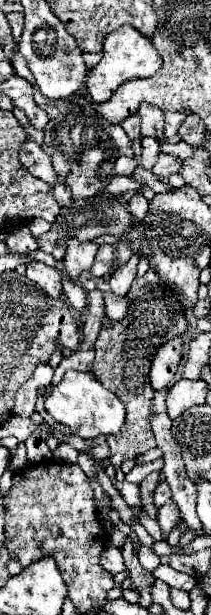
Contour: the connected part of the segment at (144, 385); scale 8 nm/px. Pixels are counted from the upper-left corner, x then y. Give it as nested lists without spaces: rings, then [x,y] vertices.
[[[154,269],[146,275],[136,277],[130,291],[126,293],[128,311],[122,321],[112,321],[108,315],[102,317],[102,329],[96,339],[94,371],[100,383],[110,389],[126,407],[126,423],[106,441],[110,445],[110,465],[120,467],[122,461],[138,457],[156,447],[156,439],[150,427],[152,421],[152,399],[154,389],[150,385],[150,365],[154,353],[170,339],[182,337],[188,329],[186,309],[176,293],[158,277]]]

